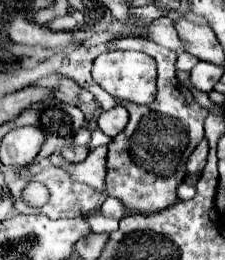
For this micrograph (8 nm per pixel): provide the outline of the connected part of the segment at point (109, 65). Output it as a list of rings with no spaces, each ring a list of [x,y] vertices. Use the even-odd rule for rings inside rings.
[[[109,51],[102,53],[93,63],[93,79],[111,95],[133,101],[133,103],[151,103],[157,94],[157,68],[155,60],[137,51]]]

